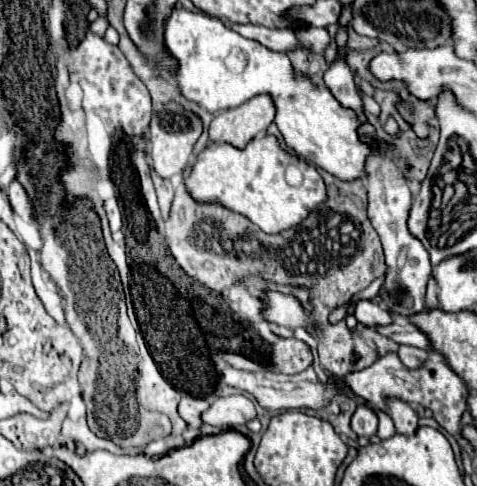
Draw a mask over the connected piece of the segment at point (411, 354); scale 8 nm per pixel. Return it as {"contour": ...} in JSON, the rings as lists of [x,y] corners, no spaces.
{"contour":[[[400,345],[398,355],[400,355],[402,363],[410,369],[420,367],[428,359],[428,353],[424,349],[418,349],[418,347],[412,347],[412,345]]]}

